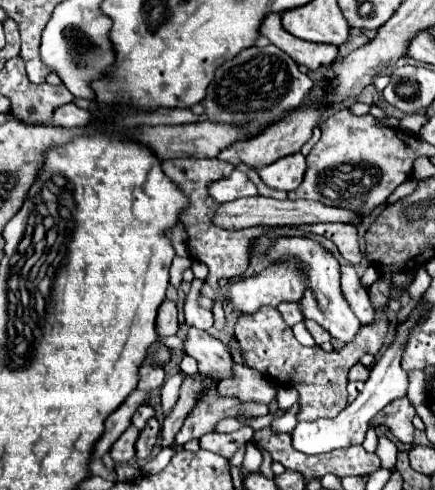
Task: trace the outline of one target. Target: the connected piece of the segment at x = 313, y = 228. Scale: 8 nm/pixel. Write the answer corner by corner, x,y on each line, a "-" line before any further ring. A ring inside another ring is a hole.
314,223
314,225
302,225
300,229
332,239
340,247
340,253
348,263
352,265
360,263
362,253
358,249
358,235
356,235
354,225
350,223

